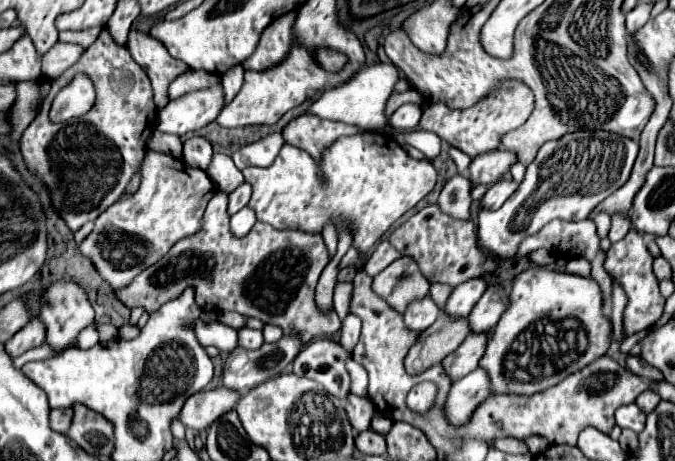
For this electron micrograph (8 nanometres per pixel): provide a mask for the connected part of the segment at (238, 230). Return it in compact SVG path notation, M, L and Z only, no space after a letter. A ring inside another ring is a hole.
M244 207L236 215L230 217L230 231L238 237L244 237L252 229L254 223L256 223L254 211L250 211L250 207Z

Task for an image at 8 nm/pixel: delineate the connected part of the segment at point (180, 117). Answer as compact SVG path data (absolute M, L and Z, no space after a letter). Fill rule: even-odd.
M222 85L210 87L206 91L196 91L184 97L170 101L164 109L158 111L156 129L162 133L174 135L190 135L200 131L208 123L212 123L224 107L224 93ZM162 113L162 119L160 119Z

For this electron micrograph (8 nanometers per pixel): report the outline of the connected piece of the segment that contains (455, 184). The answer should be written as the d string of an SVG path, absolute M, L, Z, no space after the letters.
M462 175L450 177L438 197L438 207L454 219L470 221L472 219L472 213L470 213L472 199L468 191L468 179Z

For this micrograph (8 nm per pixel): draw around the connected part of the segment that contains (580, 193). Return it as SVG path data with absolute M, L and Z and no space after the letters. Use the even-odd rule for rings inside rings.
M578 131L544 143L534 161L526 167L520 187L500 209L490 211L480 205L484 197L482 185L472 191L472 199L478 201L480 247L492 251L500 259L508 259L516 255L522 239L536 235L546 223L554 219L576 221L576 215L588 215L596 203L628 181L636 155L638 141L608 131Z

